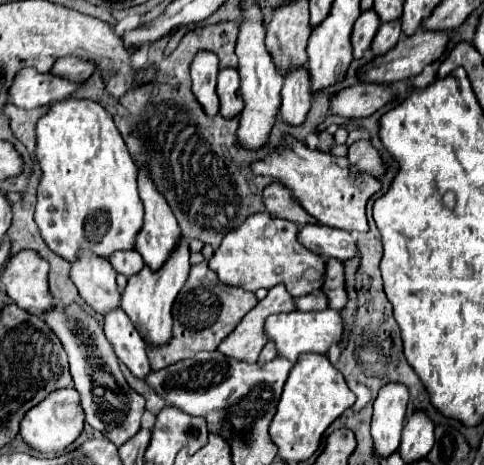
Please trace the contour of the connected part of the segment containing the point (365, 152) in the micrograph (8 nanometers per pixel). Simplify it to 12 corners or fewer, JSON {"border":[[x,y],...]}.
{"border":[[355,141],[347,161],[353,173],[381,177],[385,165],[369,141]]}

